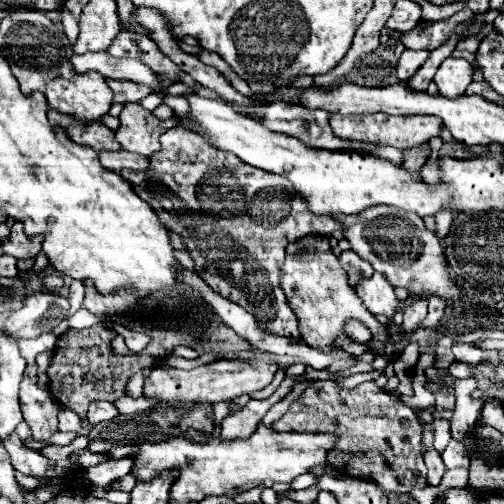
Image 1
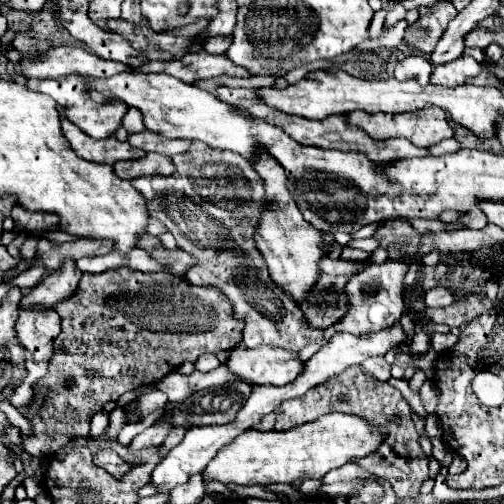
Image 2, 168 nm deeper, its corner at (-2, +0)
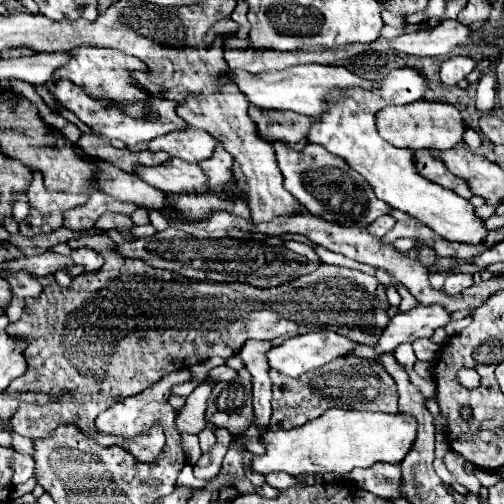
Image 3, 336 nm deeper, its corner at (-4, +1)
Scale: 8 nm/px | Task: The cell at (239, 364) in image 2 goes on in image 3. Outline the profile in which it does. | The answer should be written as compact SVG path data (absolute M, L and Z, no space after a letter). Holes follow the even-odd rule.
M319 331L285 339L279 347L273 347L267 353L267 359L269 367L289 377L299 377L311 369L323 367L337 357L347 357L355 347L355 341L339 333Z

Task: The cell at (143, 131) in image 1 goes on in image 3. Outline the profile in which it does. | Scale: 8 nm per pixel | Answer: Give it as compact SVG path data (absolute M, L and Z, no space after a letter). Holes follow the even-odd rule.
M187 127L187 131L175 131L175 135L161 135L149 143L151 151L167 151L171 157L199 163L209 159L215 151L217 141L203 129Z

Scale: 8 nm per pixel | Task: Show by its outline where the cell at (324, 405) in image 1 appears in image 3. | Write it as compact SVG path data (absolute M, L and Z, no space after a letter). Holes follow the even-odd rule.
M343 357L335 359L315 371L303 373L293 379L275 369L269 369L269 377L273 383L273 415L271 429L291 429L299 427L311 419L317 419L327 409L365 409L365 411L381 411L381 413L399 413L397 409L397 391L395 381L383 369L377 359L357 359Z

